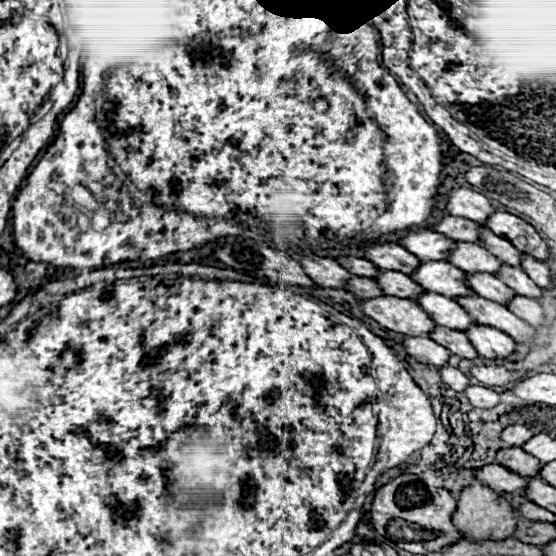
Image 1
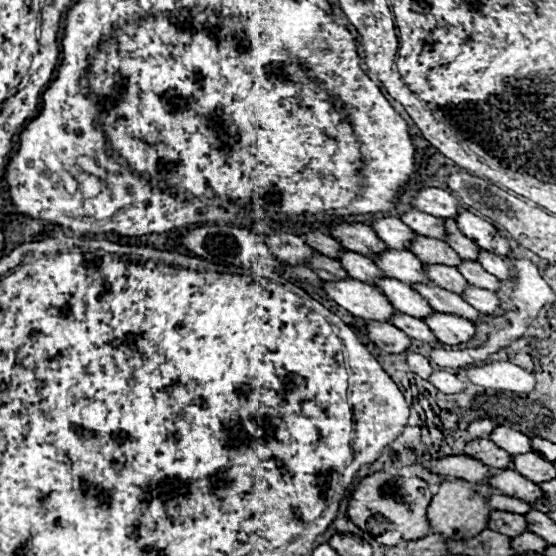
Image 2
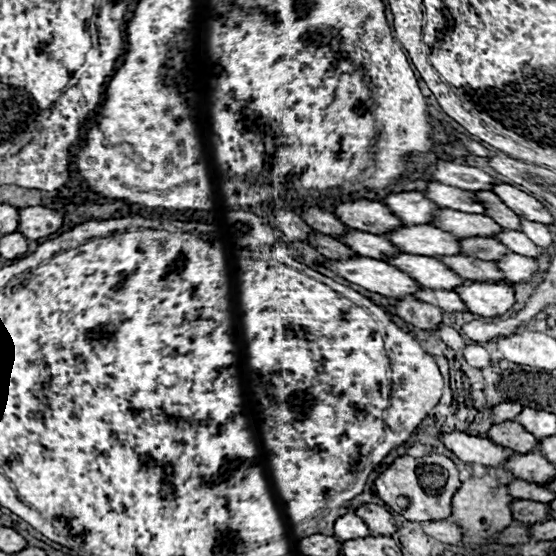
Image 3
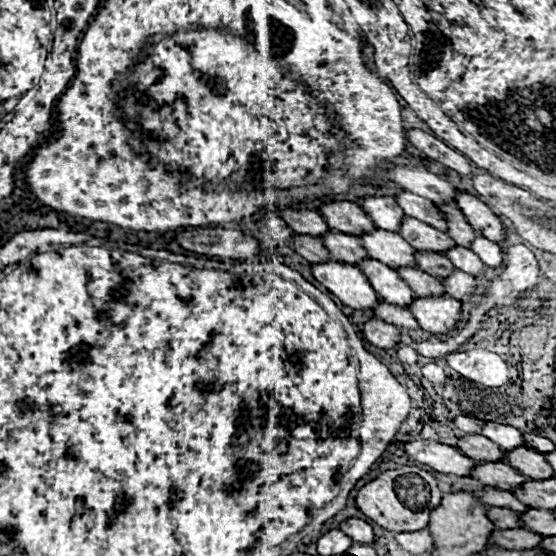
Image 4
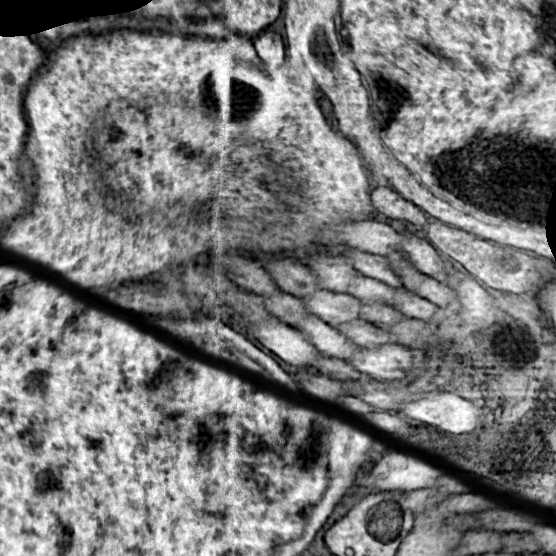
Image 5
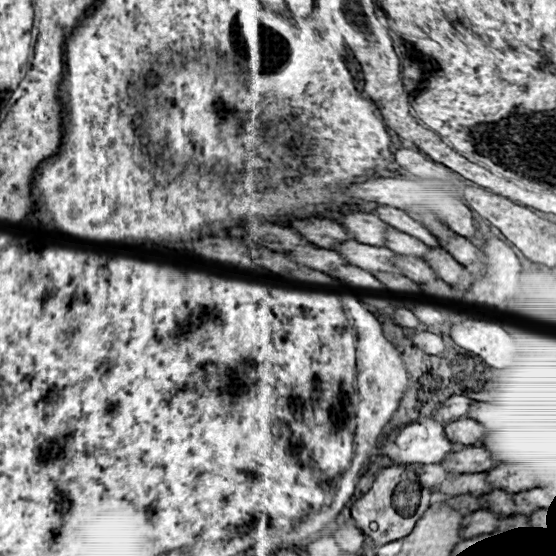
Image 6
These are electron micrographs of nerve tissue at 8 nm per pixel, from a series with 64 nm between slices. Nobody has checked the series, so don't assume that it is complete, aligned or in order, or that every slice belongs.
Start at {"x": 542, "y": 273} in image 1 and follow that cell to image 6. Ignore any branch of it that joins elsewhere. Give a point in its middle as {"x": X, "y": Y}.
{"x": 464, "y": 252}

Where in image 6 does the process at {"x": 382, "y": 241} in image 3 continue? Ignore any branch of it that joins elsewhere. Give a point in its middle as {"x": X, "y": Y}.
{"x": 325, "y": 260}

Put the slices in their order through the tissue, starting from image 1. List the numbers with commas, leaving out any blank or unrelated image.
1, 2, 3, 4, 5, 6

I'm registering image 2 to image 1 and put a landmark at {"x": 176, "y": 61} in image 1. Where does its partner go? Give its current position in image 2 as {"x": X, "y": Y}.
{"x": 159, "y": 26}

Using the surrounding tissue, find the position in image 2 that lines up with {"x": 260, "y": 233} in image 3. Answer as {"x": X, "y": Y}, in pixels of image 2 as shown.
{"x": 240, "y": 246}

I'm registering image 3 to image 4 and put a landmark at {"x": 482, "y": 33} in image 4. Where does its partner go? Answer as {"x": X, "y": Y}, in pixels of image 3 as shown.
{"x": 483, "y": 24}

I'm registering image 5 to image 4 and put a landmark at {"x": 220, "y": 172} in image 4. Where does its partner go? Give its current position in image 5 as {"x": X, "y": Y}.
{"x": 166, "y": 217}

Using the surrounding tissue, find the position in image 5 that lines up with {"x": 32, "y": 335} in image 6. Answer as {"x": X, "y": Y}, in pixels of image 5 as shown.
{"x": 1, "y": 375}

